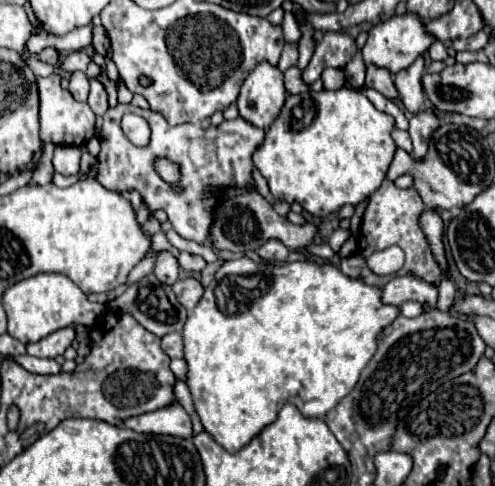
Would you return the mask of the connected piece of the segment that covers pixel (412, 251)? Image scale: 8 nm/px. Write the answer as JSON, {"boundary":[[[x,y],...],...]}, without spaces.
{"boundary":[[[384,180],[382,186],[370,196],[370,204],[366,208],[366,216],[362,220],[362,232],[358,238],[358,251],[348,257],[341,258],[341,271],[351,278],[360,278],[366,284],[371,283],[370,285],[382,287],[384,285],[382,282],[385,280],[371,272],[367,267],[366,257],[378,252],[378,250],[384,250],[388,246],[398,244],[406,254],[406,266],[400,270],[400,274],[414,272],[416,276],[424,278],[426,282],[438,282],[438,278],[442,276],[442,270],[440,270],[440,264],[436,262],[436,258],[428,246],[426,234],[422,232],[422,226],[418,222],[422,212],[424,212],[424,206],[422,206],[422,200],[416,194],[416,190],[400,190],[390,180]]]}

